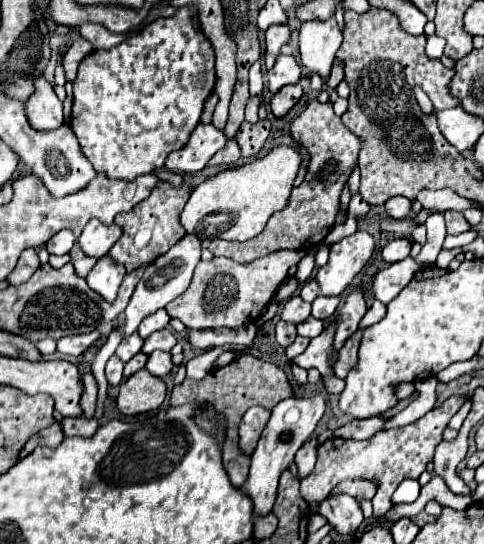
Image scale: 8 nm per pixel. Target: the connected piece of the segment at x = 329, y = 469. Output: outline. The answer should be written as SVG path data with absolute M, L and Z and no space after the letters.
M449 397L445 403L437 405L415 423L379 431L377 435L365 441L341 439L341 437L327 439L325 443L319 445L319 457L315 469L311 471L311 475L307 475L307 479L301 481L301 497L307 503L323 501L329 497L331 489L341 481L347 479L373 481L377 485L377 493L373 497L373 513L377 519L381 519L383 515L387 515L387 511L391 511L393 507L391 495L395 493L399 483L403 479L419 479L419 475L427 469L427 463L433 461L435 447L443 441L443 431L451 421L451 415L455 415L455 411L459 411L463 403L465 397Z

